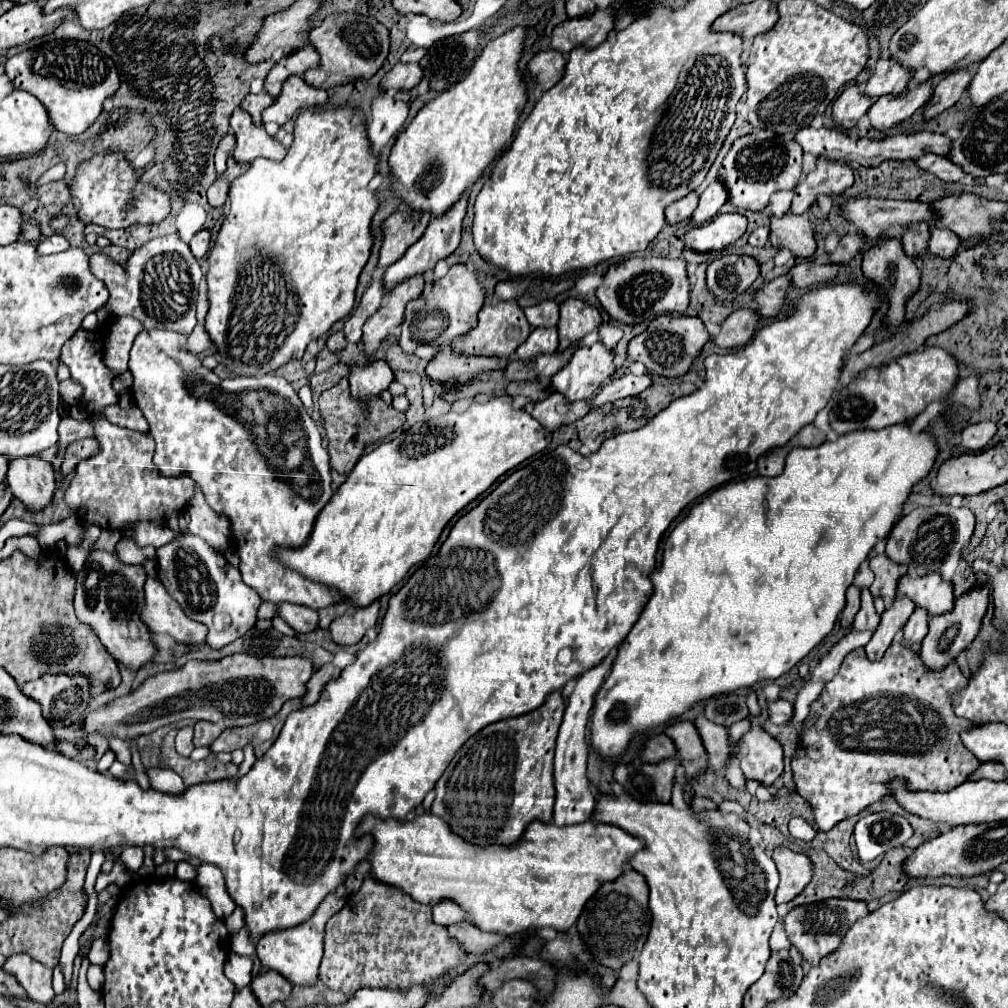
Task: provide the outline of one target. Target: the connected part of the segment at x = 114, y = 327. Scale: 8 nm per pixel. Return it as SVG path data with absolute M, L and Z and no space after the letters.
M131 315L117 317L107 325L105 345L103 345L103 361L117 377L127 371L129 349L141 329L143 329L141 321Z

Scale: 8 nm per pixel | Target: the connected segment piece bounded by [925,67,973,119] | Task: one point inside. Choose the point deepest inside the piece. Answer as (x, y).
(948, 92)

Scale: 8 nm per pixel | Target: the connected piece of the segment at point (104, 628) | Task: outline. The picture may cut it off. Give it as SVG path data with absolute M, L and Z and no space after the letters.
M91 551L83 569L77 573L75 613L81 623L89 623L105 649L123 665L139 669L155 655L151 631L139 619L143 607L143 585L147 573L143 567L125 565L107 551Z

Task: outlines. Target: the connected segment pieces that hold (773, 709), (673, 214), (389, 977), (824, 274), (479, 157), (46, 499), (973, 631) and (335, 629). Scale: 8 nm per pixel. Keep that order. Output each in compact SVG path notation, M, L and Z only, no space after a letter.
M777 699L777 701L771 701L767 705L767 711L769 711L769 719L775 723L775 725L787 725L793 717L793 705L785 699Z
M693 191L689 195L685 195L685 199L679 199L677 203L671 203L667 209L665 209L665 217L667 217L667 223L675 225L679 221L685 221L693 215L693 211L697 209L697 201L699 201L699 195Z
M371 875L365 877L359 893L351 895L345 907L327 921L323 945L325 955L319 967L319 979L327 987L341 991L347 997L363 987L409 987L413 983L429 985L435 979L443 977L447 969L458 965L459 959L465 955L465 951L461 951L459 945L449 939L447 929L433 923L431 907L421 905L409 895L375 881Z
M803 261L803 263L793 265L787 275L789 275L793 287L803 289L803 287L827 283L833 277L837 277L837 265L831 265L831 263L827 263L827 265L815 265L815 263Z
M517 25L505 31L501 37L489 41L483 47L481 55L475 59L469 73L449 89L441 91L435 99L427 101L423 109L415 115L415 119L399 133L397 143L389 157L389 167L393 173L391 187L407 207L429 209L433 217L445 213L461 197L461 193L483 175L483 169L501 155L501 149L511 143L515 121L519 119L523 107L527 105L527 93L529 93L527 83L519 73L519 59L523 55L525 37L527 37L527 27Z
M35 455L11 459L7 485L29 511L41 511L51 503L55 493L53 467Z
M983 585L983 589L971 589L967 593L963 593L961 597L955 599L955 607L945 613L945 615L933 615L931 621L929 621L929 633L927 637L923 639L921 643L921 659L925 661L927 667L931 669L941 669L945 667L949 661L953 661L959 651L963 651L979 633L979 627L981 627L981 619L987 611L987 597L989 597L989 587Z
M379 601L369 607L347 607L341 617L331 623L331 635L337 645L355 645L367 629L375 627L379 619Z

